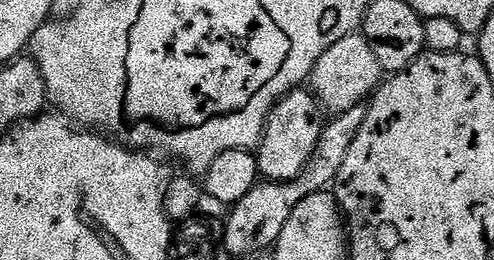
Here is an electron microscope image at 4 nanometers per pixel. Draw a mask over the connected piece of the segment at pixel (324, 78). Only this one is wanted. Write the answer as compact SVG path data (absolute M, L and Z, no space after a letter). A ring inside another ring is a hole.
M359 32L338 36L334 47L330 47L312 68L310 89L317 101L329 114L350 111L350 107L364 105L375 94L382 81L382 70L378 55L370 43Z

